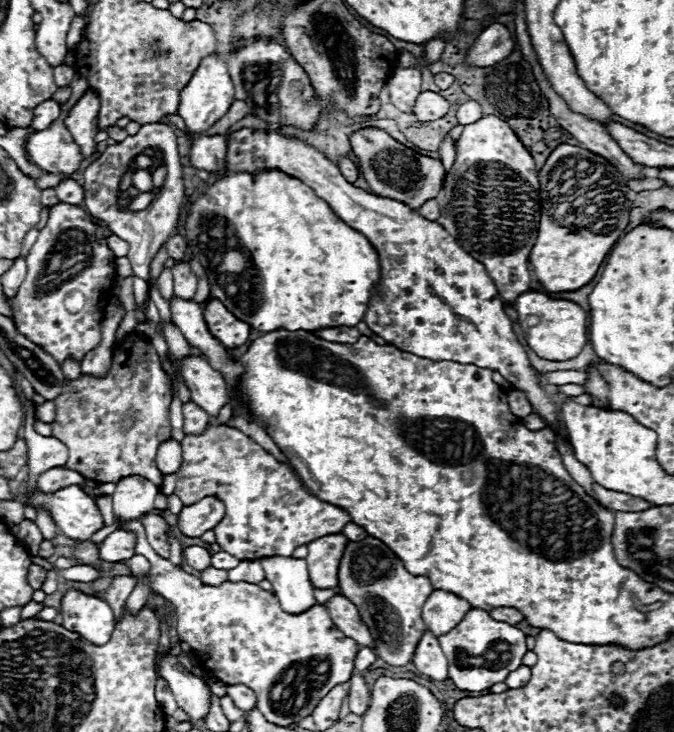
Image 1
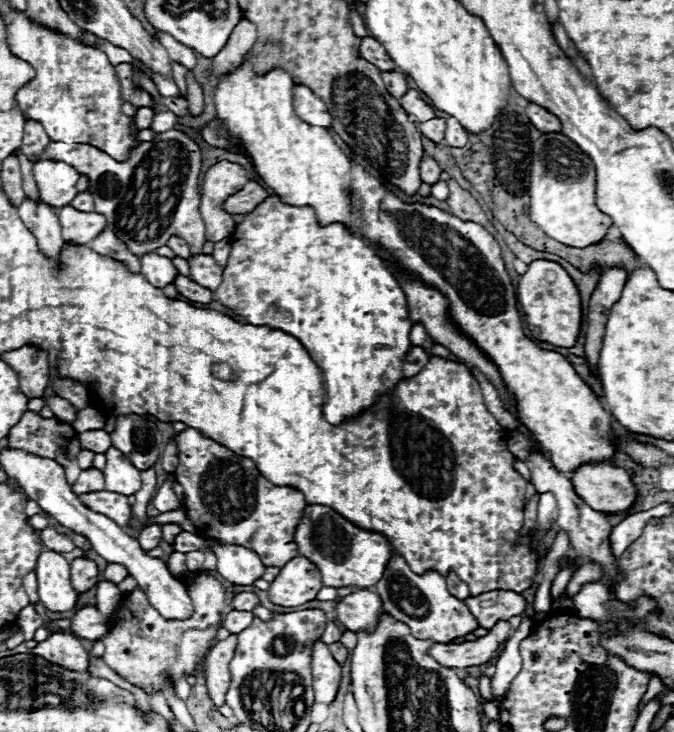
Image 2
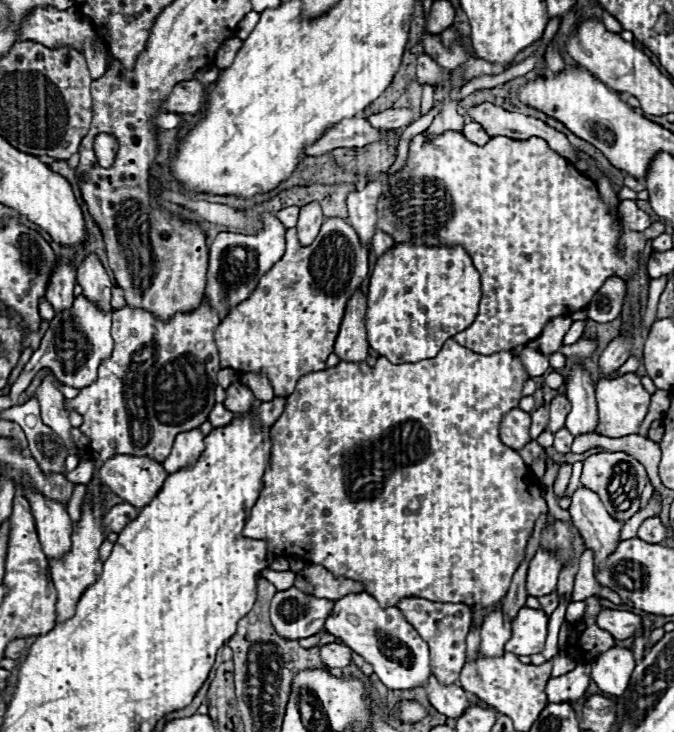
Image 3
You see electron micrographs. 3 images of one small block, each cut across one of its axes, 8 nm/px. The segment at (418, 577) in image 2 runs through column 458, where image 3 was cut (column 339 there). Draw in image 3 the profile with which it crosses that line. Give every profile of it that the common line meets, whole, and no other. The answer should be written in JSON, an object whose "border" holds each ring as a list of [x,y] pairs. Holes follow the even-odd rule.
{"border":[[[366,592],[348,594],[336,600],[330,616],[326,618],[324,630],[344,640],[344,644],[360,654],[368,664],[378,664],[372,666],[376,676],[382,680],[384,686],[392,690],[410,690],[416,686],[424,686],[432,676],[428,644],[418,636],[418,632],[398,608],[382,610],[378,602]]]}

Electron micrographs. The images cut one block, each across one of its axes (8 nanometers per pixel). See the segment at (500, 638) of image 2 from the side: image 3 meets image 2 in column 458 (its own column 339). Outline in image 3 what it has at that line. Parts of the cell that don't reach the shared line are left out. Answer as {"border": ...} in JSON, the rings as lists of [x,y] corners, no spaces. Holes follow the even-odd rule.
{"border":[[[336,642],[324,644],[320,648],[320,660],[328,668],[344,668],[352,660],[352,650],[346,648],[344,644],[336,644]]]}

